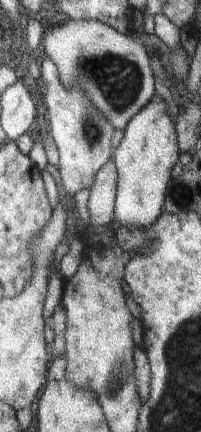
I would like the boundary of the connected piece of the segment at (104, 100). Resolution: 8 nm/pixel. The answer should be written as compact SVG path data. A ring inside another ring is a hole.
M70 19L45 31L43 40L47 56L58 64L62 81L67 86L77 83L95 108L118 129L125 129L129 121L157 94L154 90L154 75L149 64L148 50L144 45L140 45L135 35L118 33L113 26L100 20Z

